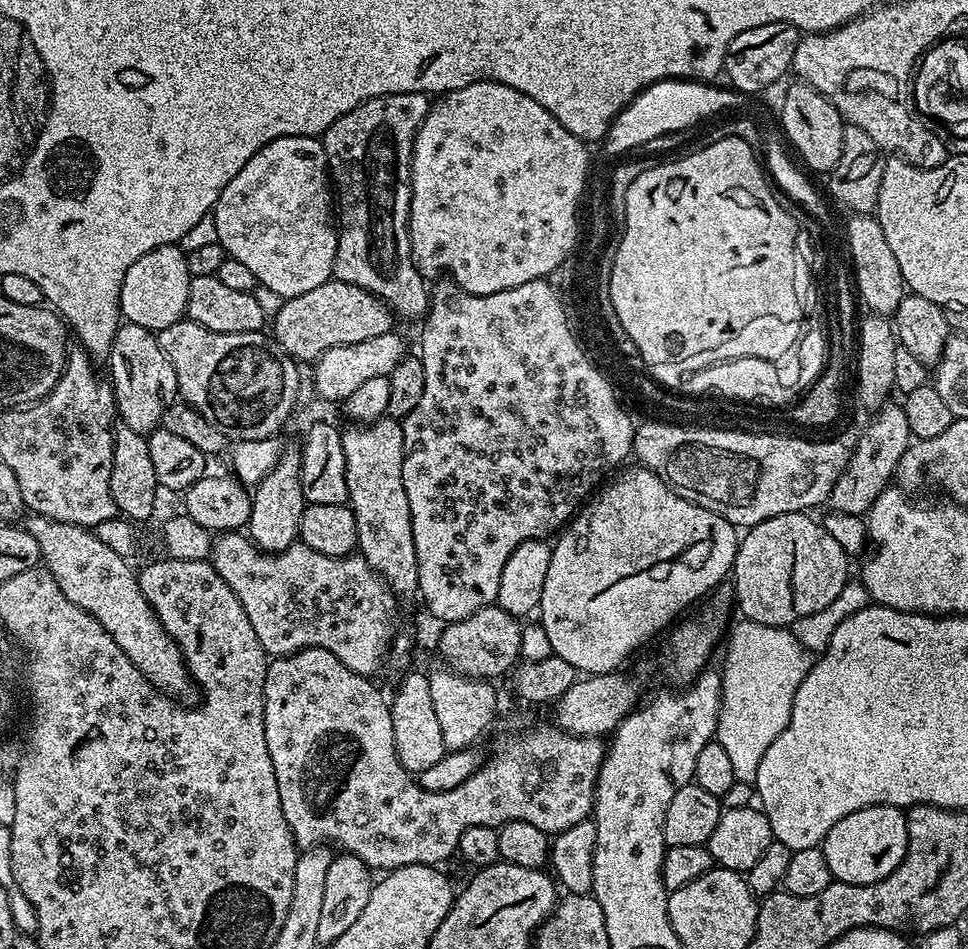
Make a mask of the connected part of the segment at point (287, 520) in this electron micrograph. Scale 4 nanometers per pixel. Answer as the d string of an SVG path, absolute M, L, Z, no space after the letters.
M284 450L277 464L265 474L252 492L252 509L246 525L246 535L261 552L281 552L297 543L300 534L300 519L306 501L300 481L299 451Z

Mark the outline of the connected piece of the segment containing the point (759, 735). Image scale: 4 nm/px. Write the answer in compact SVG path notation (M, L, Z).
M741 619L739 623L733 623L726 636L728 653L724 656L724 673L718 676L720 713L714 739L722 746L722 750L726 750L730 763L734 765L737 781L752 782L760 772L764 755L771 748L773 751L780 735L791 725L794 694L798 694L798 686L802 686L806 674L812 668L814 656L802 646L802 642L798 642L798 638L794 638L788 628L775 628L746 619Z

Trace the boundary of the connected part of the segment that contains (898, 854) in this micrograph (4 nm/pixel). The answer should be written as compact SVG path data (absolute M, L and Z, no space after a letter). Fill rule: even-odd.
M866 806L862 810L854 810L854 814L846 814L842 822L834 822L822 841L826 854L826 866L830 866L833 881L842 884L873 884L886 878L902 862L908 849L908 817L905 809L894 806Z

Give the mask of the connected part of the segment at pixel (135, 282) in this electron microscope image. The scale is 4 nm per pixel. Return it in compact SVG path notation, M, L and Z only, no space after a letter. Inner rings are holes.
M167 244L158 250L150 250L126 270L126 278L120 291L120 314L129 324L159 330L174 322L185 319L188 311L190 288L186 285L192 280L188 273L188 257L183 248Z

